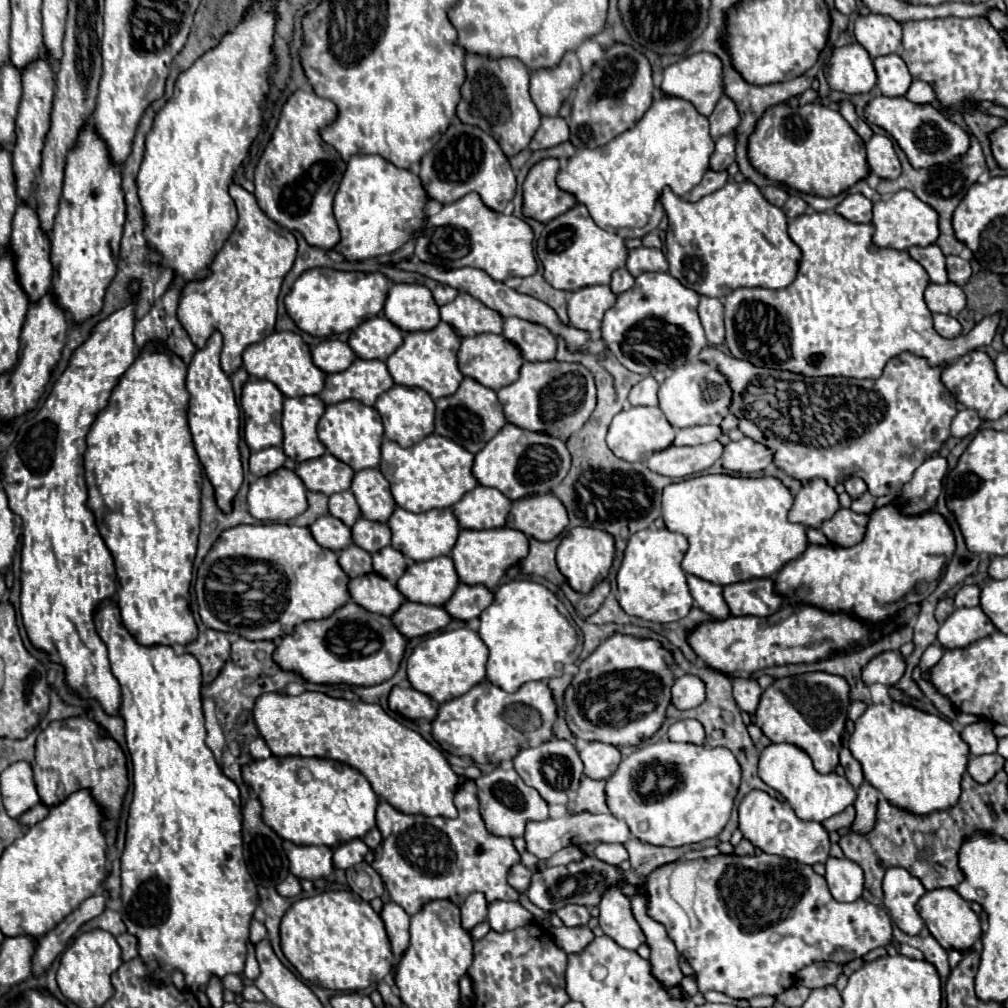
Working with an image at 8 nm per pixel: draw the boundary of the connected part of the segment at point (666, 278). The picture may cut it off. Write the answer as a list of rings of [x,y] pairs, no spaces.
[[[646,272],[646,274],[640,274],[636,278],[636,284],[618,294],[618,300],[614,304],[614,308],[610,308],[606,314],[604,314],[604,320],[602,320],[602,338],[608,346],[608,350],[632,372],[638,372],[642,376],[648,376],[656,370],[672,370],[672,368],[678,368],[682,364],[686,364],[688,360],[696,358],[700,354],[700,350],[704,346],[708,346],[708,340],[706,340],[706,334],[704,334],[704,328],[700,324],[700,318],[698,318],[698,300],[700,296],[682,286],[674,276],[666,274],[666,272]]]

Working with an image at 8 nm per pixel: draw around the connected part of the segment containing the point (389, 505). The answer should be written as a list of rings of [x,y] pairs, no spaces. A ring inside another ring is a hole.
[[[368,468],[358,472],[352,480],[350,490],[356,496],[356,502],[364,518],[382,524],[390,520],[390,512],[394,512],[396,502],[390,492],[390,482],[382,476],[378,468]]]

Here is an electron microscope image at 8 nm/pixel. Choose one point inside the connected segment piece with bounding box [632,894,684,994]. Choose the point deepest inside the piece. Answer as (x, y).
(665, 959)

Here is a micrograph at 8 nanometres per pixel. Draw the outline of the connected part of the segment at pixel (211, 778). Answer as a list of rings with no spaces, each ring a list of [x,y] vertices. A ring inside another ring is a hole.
[[[106,598],[98,604],[94,612],[94,624],[98,630],[98,636],[108,648],[110,656],[110,666],[114,678],[120,682],[122,688],[122,718],[124,718],[124,728],[126,728],[126,744],[130,750],[132,758],[132,768],[134,768],[134,798],[130,804],[130,816],[128,816],[128,832],[126,832],[126,848],[122,854],[122,920],[128,928],[130,934],[138,938],[138,954],[144,960],[156,958],[160,968],[166,970],[168,974],[172,970],[180,970],[186,976],[186,986],[190,990],[196,990],[202,984],[208,984],[210,976],[226,976],[226,974],[244,974],[244,960],[246,960],[246,940],[248,940],[248,928],[252,914],[258,906],[258,892],[254,880],[250,880],[250,874],[244,864],[242,856],[242,806],[240,806],[240,792],[238,786],[226,778],[212,754],[212,750],[206,746],[206,728],[204,728],[204,714],[202,714],[202,698],[200,698],[200,668],[198,660],[190,654],[176,654],[172,646],[142,646],[134,636],[126,630],[120,618],[120,608],[116,598]]]

